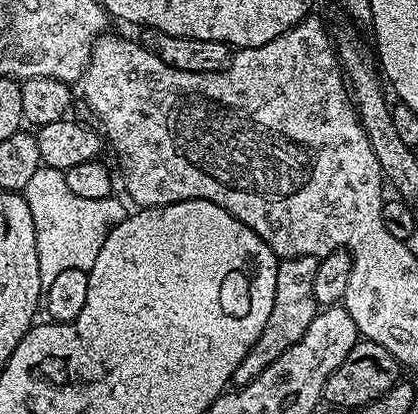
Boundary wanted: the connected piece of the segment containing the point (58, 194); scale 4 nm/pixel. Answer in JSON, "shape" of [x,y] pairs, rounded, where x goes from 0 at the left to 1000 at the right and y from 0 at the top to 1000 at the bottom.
{"shape":[[[91,406],[67,437],[57,471],[67,507],[77,507],[103,698],[124,691],[124,679],[153,652],[213,657],[230,621],[239,616],[239,594],[249,594],[258,565],[306,519],[306,502],[280,483],[280,471],[222,483],[172,469],[172,459],[163,459],[156,413],[144,406]]]}

